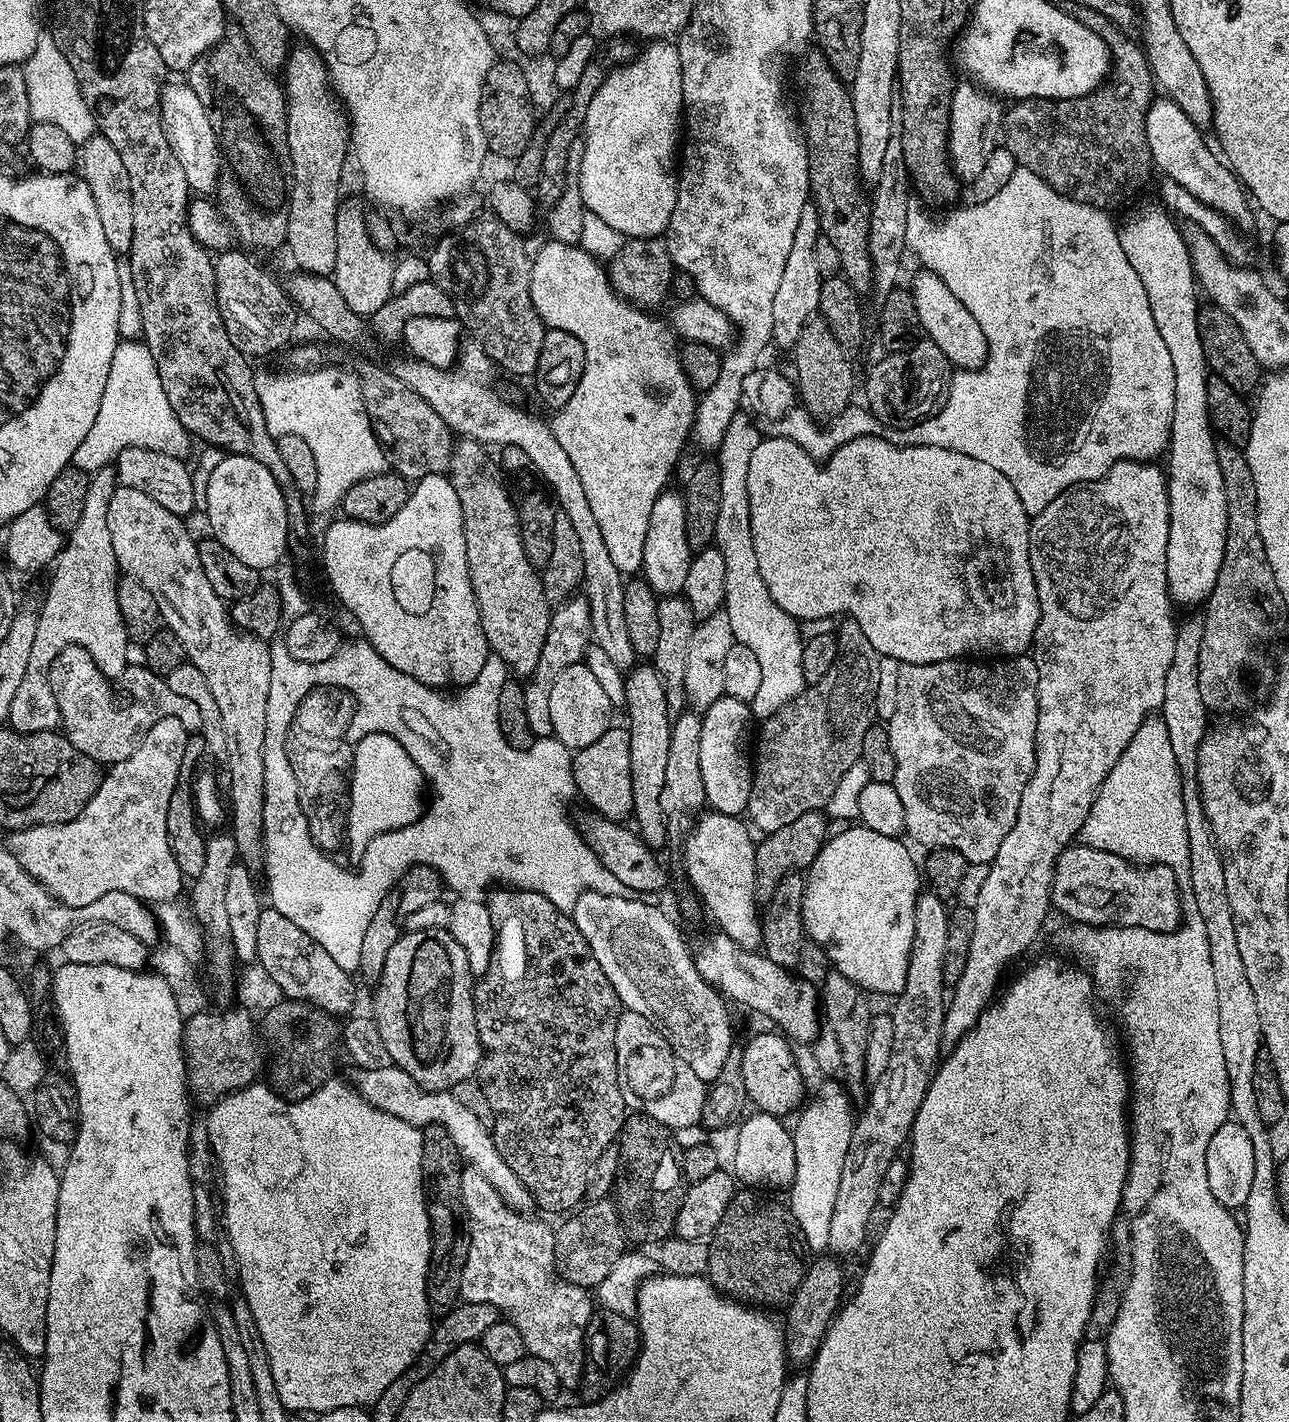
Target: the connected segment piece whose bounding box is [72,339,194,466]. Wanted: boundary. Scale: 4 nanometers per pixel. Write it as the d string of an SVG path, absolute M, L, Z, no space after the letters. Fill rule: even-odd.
M121 339L110 362L98 418L94 418L94 426L90 426L86 438L82 438L82 446L74 450L72 464L108 466L123 448L149 448L187 461L192 444L193 437L189 436L182 422L178 422L174 410L170 410L170 401L166 398L166 390L162 390L162 378L158 378L158 366L150 350L139 339Z

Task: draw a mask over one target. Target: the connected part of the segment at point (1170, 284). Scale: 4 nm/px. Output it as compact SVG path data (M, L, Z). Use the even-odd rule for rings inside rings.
M1148 204L1144 212L1136 216L1133 224L1128 224L1122 228L1122 243L1128 253L1128 259L1140 268L1140 277L1146 286L1146 298L1150 298L1150 306L1154 314L1154 326L1158 326L1158 334L1162 342L1166 344L1166 350L1170 353L1170 363L1174 366L1174 418L1172 419L1172 433L1168 439L1168 451L1166 453L1166 479L1168 482L1168 537L1166 538L1166 582L1168 583L1168 593L1172 596L1173 605L1197 604L1203 605L1208 599L1208 595L1214 590L1214 582L1218 582L1218 570L1222 570L1222 558L1226 554L1226 485L1222 483L1222 466L1218 466L1218 450L1216 449L1218 437L1212 427L1212 419L1208 413L1208 403L1206 402L1206 386L1210 369L1206 362L1206 354L1202 346L1202 338L1198 334L1198 303L1196 304L1196 292L1198 296L1198 285L1196 277L1192 275L1192 259L1188 253L1185 233L1176 229L1177 221L1163 207ZM1144 264L1165 264L1168 268L1177 268L1180 272L1167 272L1164 268L1146 268Z

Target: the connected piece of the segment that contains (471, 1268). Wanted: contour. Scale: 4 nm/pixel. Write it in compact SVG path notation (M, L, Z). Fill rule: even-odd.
M471 1166L465 1167L462 1174L462 1202L468 1218L468 1253L466 1266L462 1270L460 1300L489 1303L498 1308L506 1314L518 1334L522 1334L525 1353L534 1358L546 1358L546 1362L554 1366L565 1389L575 1384L577 1387L584 1374L584 1331L594 1311L594 1300L589 1289L558 1278L554 1271L556 1233L553 1225L543 1224L528 1216L532 1214L512 1208L504 1201L502 1194L498 1194L498 1190Z

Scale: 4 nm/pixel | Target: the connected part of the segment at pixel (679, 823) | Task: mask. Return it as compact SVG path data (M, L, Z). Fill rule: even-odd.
M685 710L672 722L670 751L666 761L666 786L662 786L662 810L669 833L687 834L706 804L706 786L702 786L702 716L699 712Z

